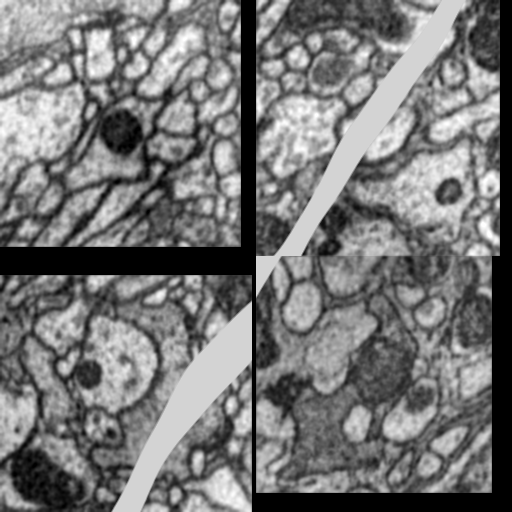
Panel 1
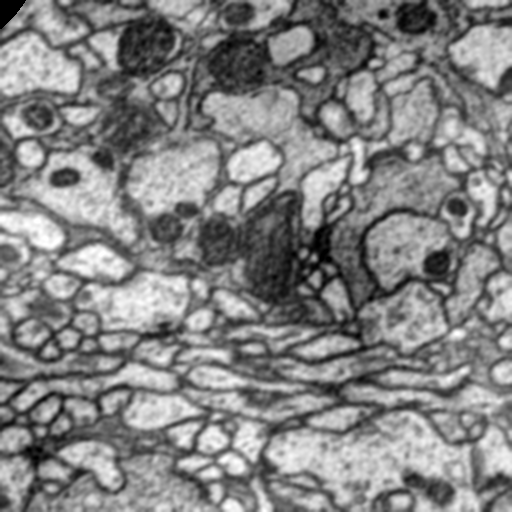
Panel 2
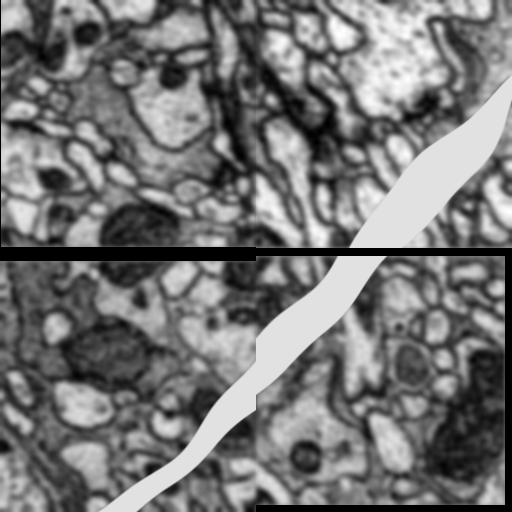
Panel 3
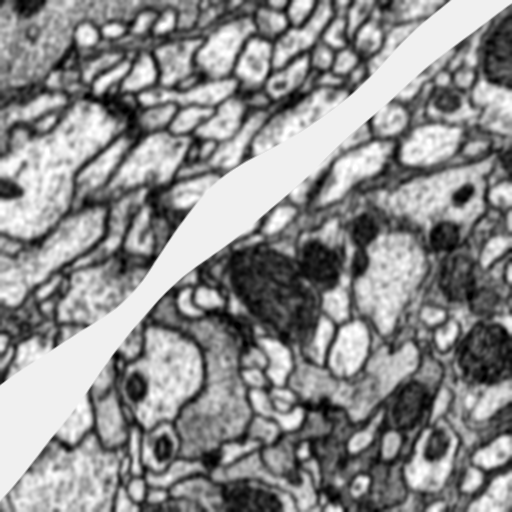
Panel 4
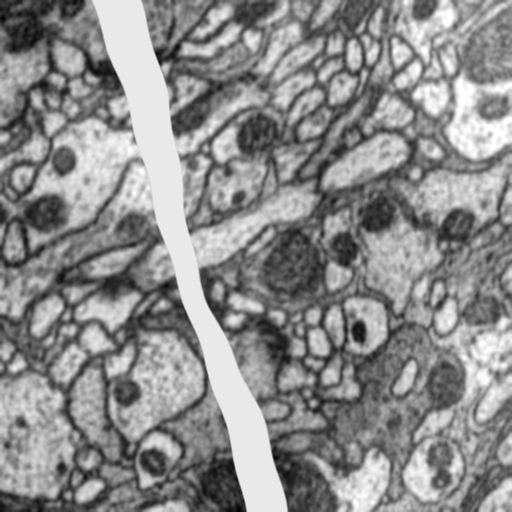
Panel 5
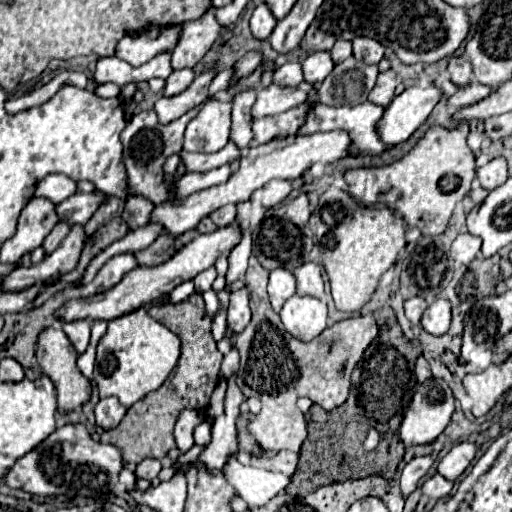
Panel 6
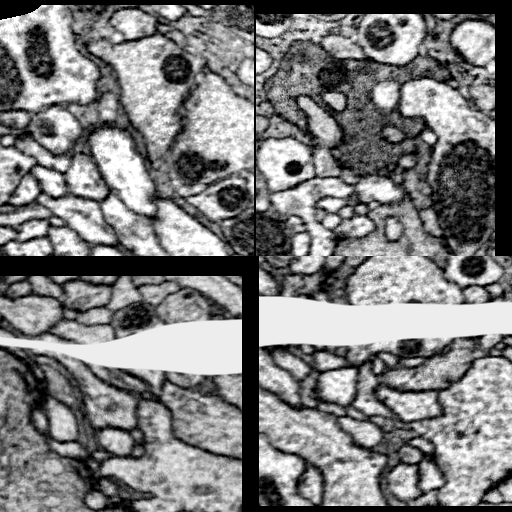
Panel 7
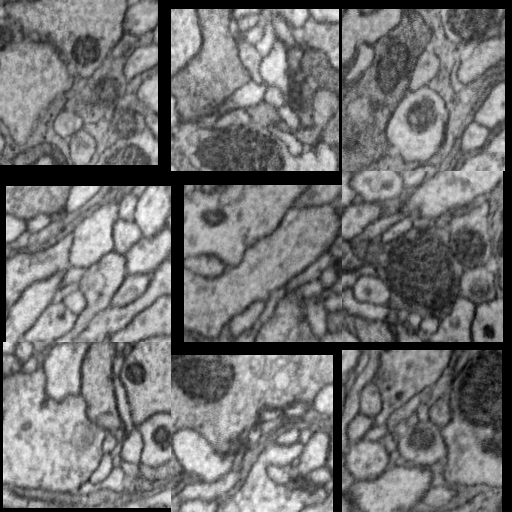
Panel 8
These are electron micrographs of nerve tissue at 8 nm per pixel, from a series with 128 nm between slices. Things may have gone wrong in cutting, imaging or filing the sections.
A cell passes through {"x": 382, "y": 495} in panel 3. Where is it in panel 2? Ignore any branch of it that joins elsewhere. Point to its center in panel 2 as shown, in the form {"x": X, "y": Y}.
{"x": 14, "y": 252}

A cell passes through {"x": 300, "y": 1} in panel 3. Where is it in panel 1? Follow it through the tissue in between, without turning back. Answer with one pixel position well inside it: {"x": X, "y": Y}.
{"x": 35, "y": 179}

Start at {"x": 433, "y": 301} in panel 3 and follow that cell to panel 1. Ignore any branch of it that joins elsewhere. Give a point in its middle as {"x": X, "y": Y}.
{"x": 273, "y": 67}

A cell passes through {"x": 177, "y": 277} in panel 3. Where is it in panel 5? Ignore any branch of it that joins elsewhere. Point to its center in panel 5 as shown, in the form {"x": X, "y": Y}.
{"x": 368, "y": 323}

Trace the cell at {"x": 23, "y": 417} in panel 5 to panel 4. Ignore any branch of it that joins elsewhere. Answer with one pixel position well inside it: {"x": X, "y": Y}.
{"x": 80, "y": 489}

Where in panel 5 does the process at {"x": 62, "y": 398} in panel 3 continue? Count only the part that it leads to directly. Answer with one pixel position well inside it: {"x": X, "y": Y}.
{"x": 433, "y": 469}

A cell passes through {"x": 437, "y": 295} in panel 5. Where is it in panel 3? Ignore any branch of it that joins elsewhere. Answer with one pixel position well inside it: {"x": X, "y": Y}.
{"x": 170, "y": 403}

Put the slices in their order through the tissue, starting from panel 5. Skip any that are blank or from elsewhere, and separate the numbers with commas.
5, 7, 8, 4, 2, 1, 6, 3

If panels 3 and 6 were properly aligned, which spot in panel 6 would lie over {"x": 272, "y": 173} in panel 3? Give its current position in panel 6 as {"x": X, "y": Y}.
{"x": 190, "y": 237}

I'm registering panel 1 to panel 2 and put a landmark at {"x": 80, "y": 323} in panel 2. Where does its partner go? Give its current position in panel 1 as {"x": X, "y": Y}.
{"x": 314, "y": 79}

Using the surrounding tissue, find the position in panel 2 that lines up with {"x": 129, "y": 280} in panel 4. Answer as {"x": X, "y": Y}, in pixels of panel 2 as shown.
{"x": 367, "y": 310}

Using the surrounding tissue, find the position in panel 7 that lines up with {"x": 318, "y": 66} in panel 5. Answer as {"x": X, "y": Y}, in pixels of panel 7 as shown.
{"x": 55, "y": 290}

